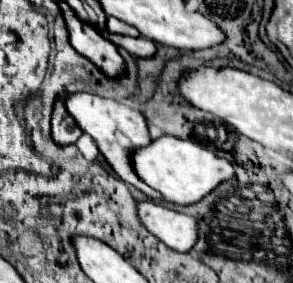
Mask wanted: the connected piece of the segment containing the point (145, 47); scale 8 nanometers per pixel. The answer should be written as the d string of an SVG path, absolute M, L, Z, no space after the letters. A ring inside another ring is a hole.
M99 30L103 38L109 38L115 46L125 48L129 54L139 56L139 58L151 58L155 54L155 42L145 40L145 38L129 38L129 36L119 36L119 34L109 34L109 30Z

